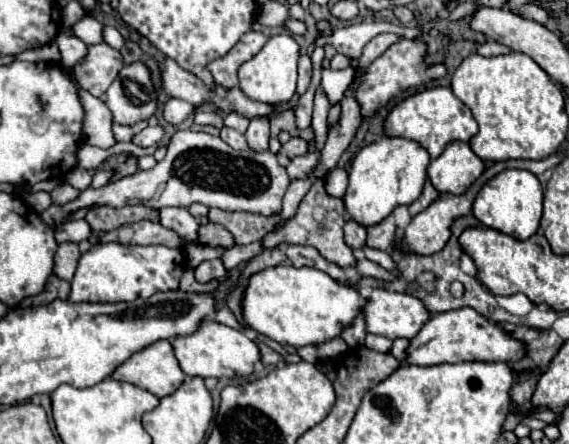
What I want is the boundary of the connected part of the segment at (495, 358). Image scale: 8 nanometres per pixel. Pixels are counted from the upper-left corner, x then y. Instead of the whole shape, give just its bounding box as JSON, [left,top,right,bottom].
[407,308,527,366]

